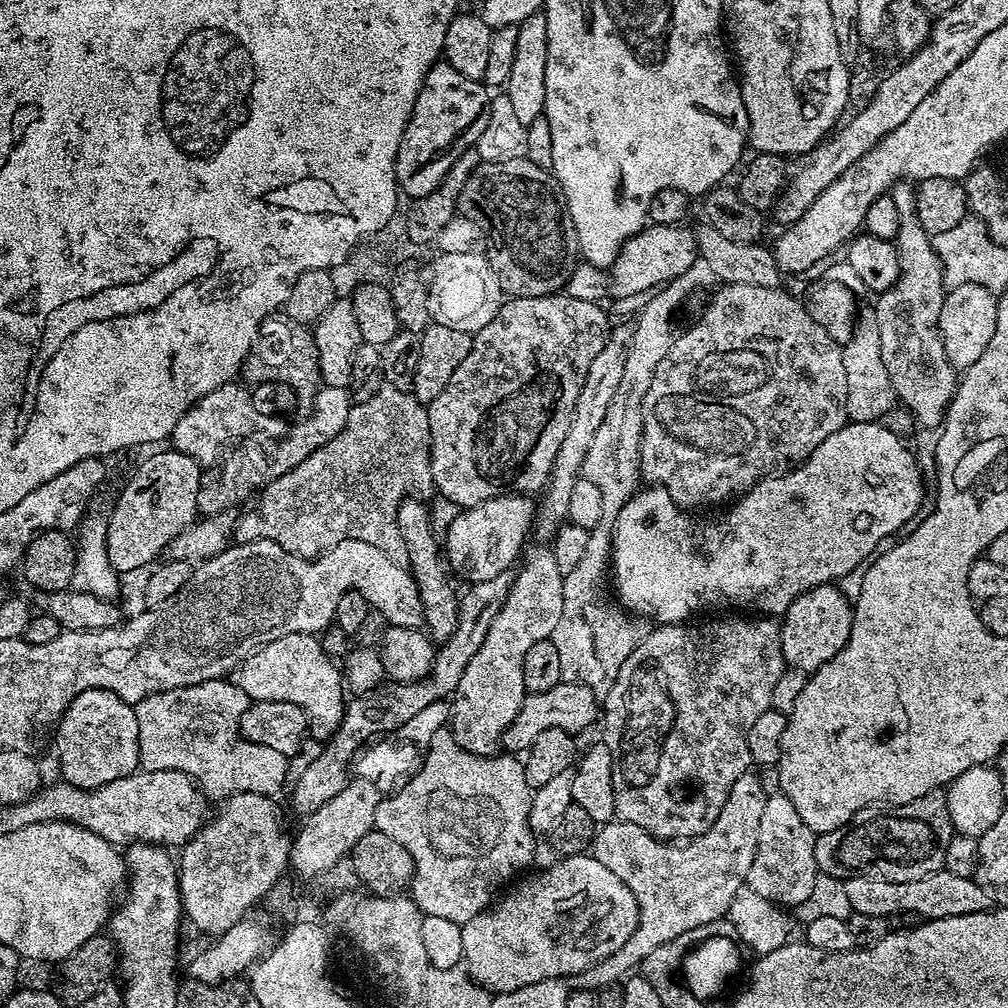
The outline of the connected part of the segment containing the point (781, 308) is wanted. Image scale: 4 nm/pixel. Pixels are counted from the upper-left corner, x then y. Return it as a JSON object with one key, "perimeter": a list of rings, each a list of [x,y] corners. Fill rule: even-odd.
{"perimeter":[[[725,284],[717,289],[716,297],[709,302],[700,321],[673,339],[642,402],[644,425],[640,443],[640,475],[649,485],[667,490],[672,501],[684,510],[700,510],[696,508],[703,504],[723,505],[749,492],[759,480],[797,468],[806,458],[810,458],[810,454],[814,454],[814,450],[818,450],[818,446],[822,446],[822,442],[826,442],[826,438],[830,438],[830,434],[849,423],[846,410],[846,366],[842,366],[844,349],[834,342],[834,338],[830,338],[830,334],[826,334],[826,330],[822,330],[822,326],[818,326],[818,322],[814,322],[814,318],[810,318],[807,307],[801,301],[799,304],[790,293],[784,292],[783,287]]]}

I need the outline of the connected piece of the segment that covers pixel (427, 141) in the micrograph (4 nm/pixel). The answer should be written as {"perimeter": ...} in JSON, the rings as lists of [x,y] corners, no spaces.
{"perimeter":[[[437,62],[426,74],[422,82],[422,90],[418,90],[418,98],[414,102],[412,116],[404,131],[404,140],[398,146],[396,155],[396,182],[401,193],[408,198],[431,197],[436,187],[449,179],[452,163],[480,135],[488,114],[490,92],[479,80],[466,78],[466,74],[458,74],[454,66],[446,62]]]}

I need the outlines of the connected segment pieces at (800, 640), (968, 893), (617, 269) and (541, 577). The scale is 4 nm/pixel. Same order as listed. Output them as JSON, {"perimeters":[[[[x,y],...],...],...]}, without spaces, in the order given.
{"perimeters":[[[[835,583],[814,586],[794,598],[779,621],[785,665],[811,674],[830,662],[830,658],[834,658],[834,654],[838,654],[838,650],[842,650],[850,638],[853,607],[853,601],[845,598]]],[[[938,871],[926,874],[926,878],[918,878],[910,882],[886,882],[878,878],[850,878],[843,881],[847,897],[853,912],[858,914],[874,914],[892,918],[895,912],[913,912],[925,921],[938,918],[954,918],[964,914],[978,914],[989,911],[994,901],[982,890],[973,878],[958,878],[958,874]]],[[[661,224],[646,226],[636,236],[631,236],[620,247],[616,261],[612,263],[608,276],[608,288],[616,296],[636,296],[639,292],[651,293],[673,280],[678,274],[690,270],[698,258],[695,239],[676,236],[668,240],[669,233]]],[[[552,551],[536,552],[522,564],[519,565],[520,573],[515,573],[512,588],[502,610],[498,610],[494,622],[490,622],[490,630],[486,630],[486,639],[482,641],[482,646],[478,646],[478,654],[470,658],[466,671],[462,674],[462,682],[458,682],[450,704],[450,731],[454,742],[458,742],[458,746],[476,756],[495,756],[501,751],[504,732],[512,725],[518,710],[524,704],[526,693],[522,678],[522,661],[526,658],[526,650],[530,650],[534,642],[549,639],[562,618],[562,586],[565,573],[558,570],[558,562],[554,562]]]]}

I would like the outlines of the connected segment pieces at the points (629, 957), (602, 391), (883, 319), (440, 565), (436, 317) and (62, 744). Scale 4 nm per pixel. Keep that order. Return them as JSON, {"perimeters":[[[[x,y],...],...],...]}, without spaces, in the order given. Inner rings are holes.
{"perimeters":[[[[749,770],[742,774],[742,778],[738,778],[738,782],[734,782],[734,786],[730,790],[730,794],[726,798],[726,806],[722,806],[722,810],[718,814],[718,818],[714,822],[714,826],[710,826],[707,830],[702,833],[701,836],[691,837],[687,841],[688,844],[685,848],[679,848],[681,845],[676,842],[669,842],[667,840],[657,840],[656,837],[649,834],[646,830],[642,830],[642,826],[634,826],[634,822],[626,822],[619,818],[613,819],[611,822],[603,825],[597,831],[595,840],[590,845],[591,855],[596,857],[598,862],[602,862],[602,866],[606,866],[606,870],[611,870],[615,876],[622,878],[622,882],[629,888],[636,899],[636,904],[640,907],[640,922],[636,925],[634,934],[630,934],[630,938],[626,941],[621,948],[614,950],[605,956],[603,960],[598,960],[589,963],[588,967],[583,972],[579,973],[578,981],[580,980],[579,987],[584,990],[599,990],[612,985],[617,982],[623,981],[629,974],[635,973],[639,969],[640,964],[646,958],[646,954],[652,953],[659,944],[662,942],[670,942],[670,938],[678,938],[678,934],[686,934],[687,932],[695,933],[696,928],[704,928],[707,924],[712,924],[715,920],[724,920],[727,917],[728,911],[730,910],[730,902],[734,902],[734,898],[738,894],[740,888],[745,887],[748,871],[750,866],[754,862],[754,854],[756,853],[756,847],[758,846],[758,826],[762,823],[762,810],[766,806],[766,802],[769,798],[769,793],[764,792],[764,784],[754,774],[755,771]]],[[[631,323],[616,325],[609,331],[607,341],[603,344],[602,350],[592,362],[586,374],[586,381],[583,382],[582,390],[578,394],[575,403],[575,414],[572,415],[572,424],[567,431],[566,440],[559,447],[555,455],[554,466],[551,470],[551,478],[545,487],[542,502],[537,505],[536,518],[533,520],[533,535],[544,542],[551,541],[557,529],[567,519],[571,491],[575,482],[580,478],[583,471],[585,456],[589,450],[594,436],[598,432],[602,421],[606,416],[606,410],[613,401],[614,393],[622,382],[623,371],[626,368],[627,355],[630,354],[633,341],[634,326]]],[[[897,182],[892,185],[891,193],[894,206],[898,206],[898,234],[895,238],[896,252],[900,256],[900,277],[893,288],[879,293],[880,300],[874,305],[878,322],[878,346],[882,346],[882,366],[886,366],[886,374],[890,374],[890,382],[896,391],[896,399],[901,405],[912,411],[912,416],[924,428],[939,429],[948,413],[948,404],[956,395],[958,383],[957,369],[948,361],[947,350],[943,348],[943,338],[939,332],[939,315],[946,295],[943,280],[943,265],[932,248],[932,237],[922,230],[922,222],[918,222],[916,213],[916,189],[911,183]]],[[[415,495],[405,496],[400,504],[400,509],[394,513],[394,524],[400,527],[400,540],[408,551],[407,567],[412,577],[416,579],[416,585],[420,591],[420,597],[424,600],[424,628],[427,635],[433,641],[443,642],[454,634],[458,626],[458,614],[460,613],[460,601],[458,592],[448,585],[449,565],[446,563],[442,544],[436,541],[432,533],[432,516],[422,501],[416,500]]],[[[479,251],[470,254],[446,254],[440,252],[432,269],[426,272],[428,302],[432,310],[432,320],[454,330],[475,333],[482,330],[498,314],[506,297],[500,289],[498,278],[490,266],[487,255]]],[[[101,688],[78,694],[60,717],[56,730],[56,756],[60,759],[60,772],[64,775],[61,777],[65,784],[73,784],[79,788],[97,788],[106,786],[106,782],[118,782],[118,778],[126,778],[140,768],[136,709],[118,698],[118,694]]]]}

